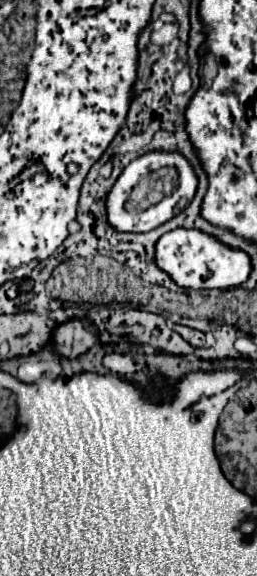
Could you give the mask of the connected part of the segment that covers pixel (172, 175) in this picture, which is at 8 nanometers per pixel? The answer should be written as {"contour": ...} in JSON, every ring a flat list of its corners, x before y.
{"contour":[[151,151,131,161,119,179,113,183,105,197,107,223,115,231,145,233,181,213,193,199,197,189,197,177,191,165,179,153]]}

